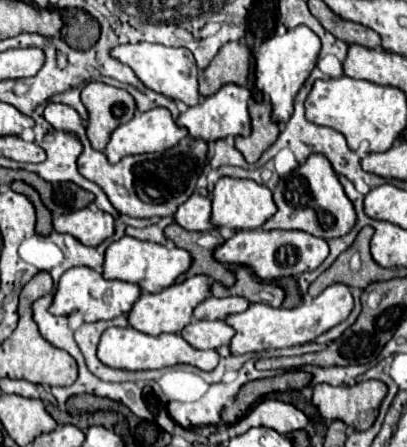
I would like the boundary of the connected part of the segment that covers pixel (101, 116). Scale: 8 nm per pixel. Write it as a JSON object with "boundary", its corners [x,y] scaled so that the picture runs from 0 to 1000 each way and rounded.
{"boundary":[[[219,183],[199,206],[199,224],[219,246],[214,304],[233,336],[258,336],[273,295],[337,251],[332,224],[312,201],[253,183]]]}

